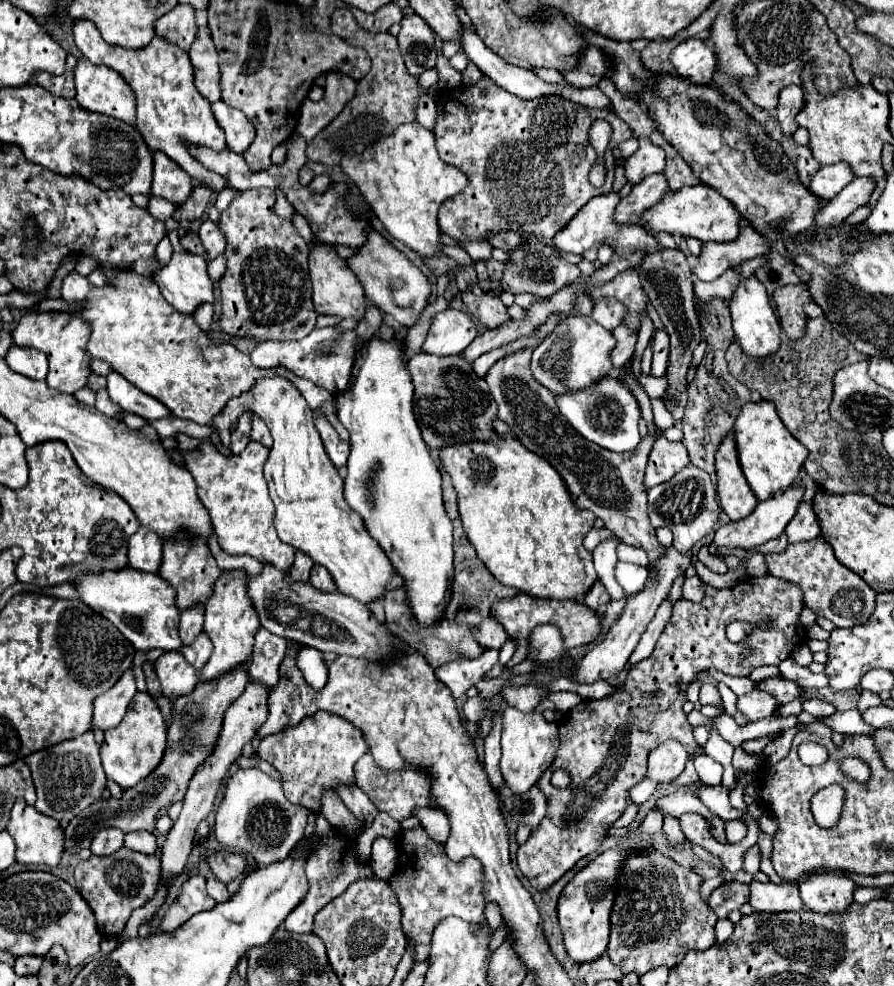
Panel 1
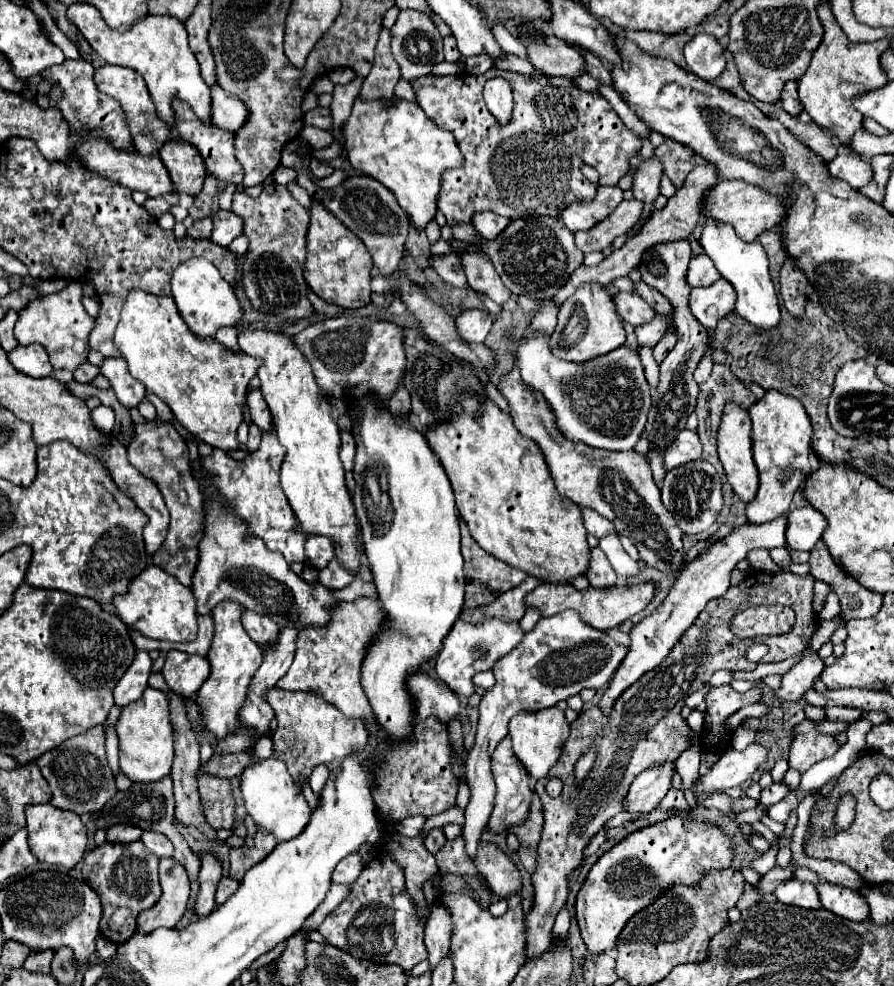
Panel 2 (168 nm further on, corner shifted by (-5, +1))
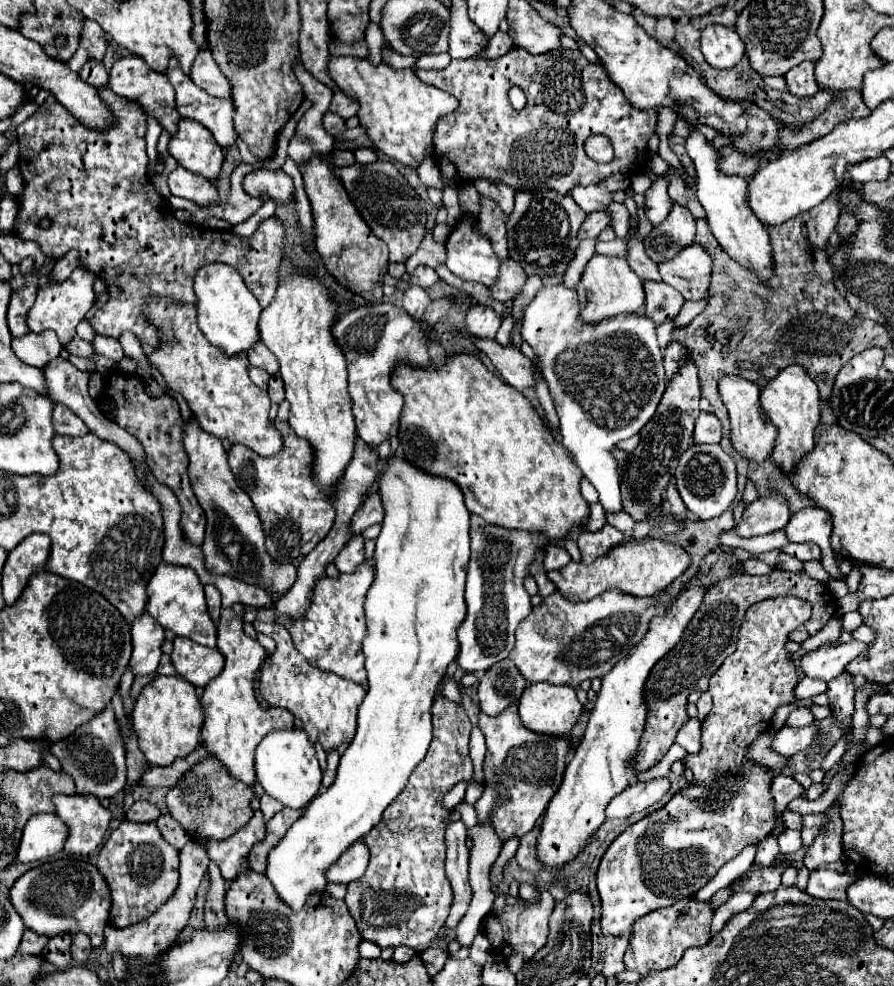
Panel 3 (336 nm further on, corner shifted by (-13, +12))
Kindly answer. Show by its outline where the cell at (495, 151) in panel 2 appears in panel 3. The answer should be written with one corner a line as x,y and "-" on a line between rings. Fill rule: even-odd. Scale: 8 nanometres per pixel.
513,47
507,55
499,59
465,59
451,61
441,71
415,71
421,81
443,89
457,97
459,107
437,121
435,125
435,161
441,169
441,175
455,179
457,183
469,181
471,177
499,179
511,187
535,191
535,189
553,189
561,195
569,193
575,185
601,183
609,175
623,173
631,175
637,165
637,173
645,165
647,141
655,131
657,111
641,111
631,107
623,91
611,83
609,75
599,63
589,63
577,49
555,49
543,55
531,55
523,47
-
511,85
519,85
527,95
527,105
521,111
515,111
507,99
-
601,133
607,135
615,147
615,157
611,163
595,163
587,157
583,143
587,137

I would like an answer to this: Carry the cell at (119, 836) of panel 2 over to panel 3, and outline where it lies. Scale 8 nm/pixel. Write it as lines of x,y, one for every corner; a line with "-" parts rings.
135,801
129,811
127,811
127,819
135,821
135,823
149,823
149,821
157,821
157,817
161,815
161,811
157,809
157,805
149,803
149,801

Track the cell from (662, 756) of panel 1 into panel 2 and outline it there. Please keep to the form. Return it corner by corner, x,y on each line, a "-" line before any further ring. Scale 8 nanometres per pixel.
671,760
643,770
643,774
639,774
639,778
635,778
635,782
629,788
625,810
631,814
653,812
659,800
669,792
673,774
675,774
675,762

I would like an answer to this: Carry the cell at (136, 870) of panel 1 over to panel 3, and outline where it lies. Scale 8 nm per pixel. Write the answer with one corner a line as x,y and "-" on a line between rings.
123,821
99,851
97,867
111,891
113,907
109,913
109,923
113,927
129,927
155,913
179,885
179,851
161,837
153,821

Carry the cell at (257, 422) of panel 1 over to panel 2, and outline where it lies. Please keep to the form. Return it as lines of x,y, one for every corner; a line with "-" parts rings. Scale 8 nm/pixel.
253,390
247,396
247,402
249,402
249,410
251,410
251,420
259,426
259,430
263,434
267,434
267,430
273,430
273,418
271,418
269,408
267,408
263,396
259,394
259,390

